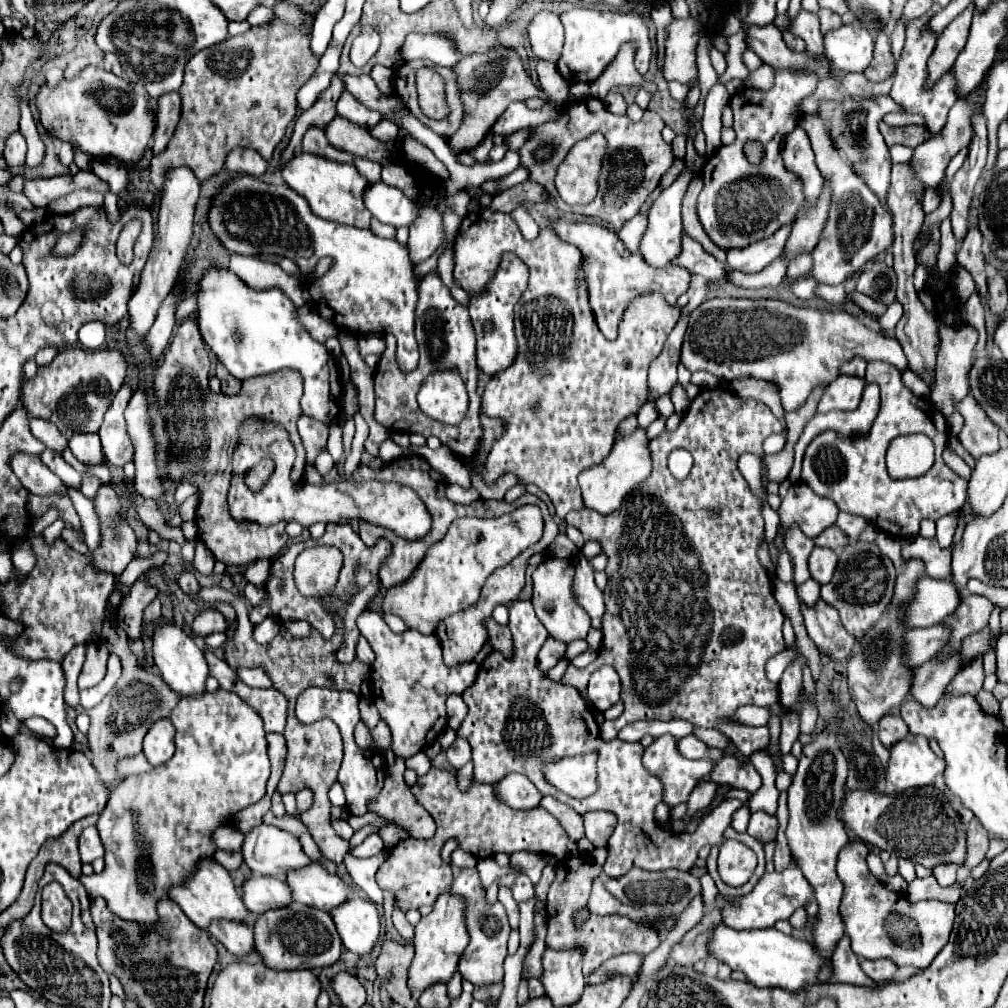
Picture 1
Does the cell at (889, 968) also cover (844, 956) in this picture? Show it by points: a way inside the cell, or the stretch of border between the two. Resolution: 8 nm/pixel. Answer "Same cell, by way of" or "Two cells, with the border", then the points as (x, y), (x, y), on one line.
Two cells, with the border (860, 960), (860, 966), (862, 967), (864, 974), (866, 974), (868, 978), (874, 980), (874, 982), (883, 983)

